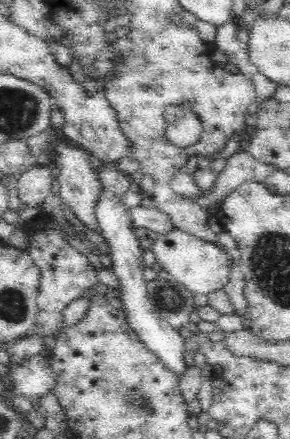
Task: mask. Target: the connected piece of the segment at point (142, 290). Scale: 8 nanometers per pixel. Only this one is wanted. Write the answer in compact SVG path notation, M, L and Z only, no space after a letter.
M103 189L96 203L95 211L98 231L108 243L109 255L112 257L112 269L119 279L121 288L119 297L123 303L122 316L128 321L142 343L152 350L167 365L168 369L181 377L187 369L184 361L185 338L180 335L178 329L172 328L170 324L158 316L158 311L149 298L149 282L144 278L144 259L142 258L142 253L145 250L140 246L140 240L136 236L136 226L132 222L130 209L122 203L120 194Z

